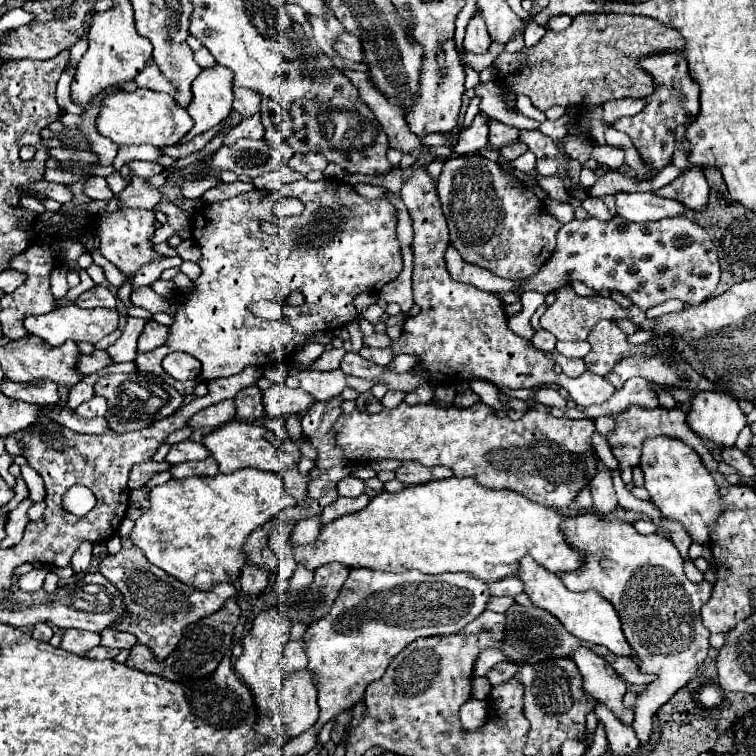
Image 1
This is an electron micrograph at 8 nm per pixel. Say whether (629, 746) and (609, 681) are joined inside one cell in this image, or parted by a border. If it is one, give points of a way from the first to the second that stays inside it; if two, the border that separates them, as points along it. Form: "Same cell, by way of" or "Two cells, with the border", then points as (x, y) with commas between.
Two cells, with the border (597, 700), (605, 702), (623, 722), (626, 722), (628, 725), (632, 724)

